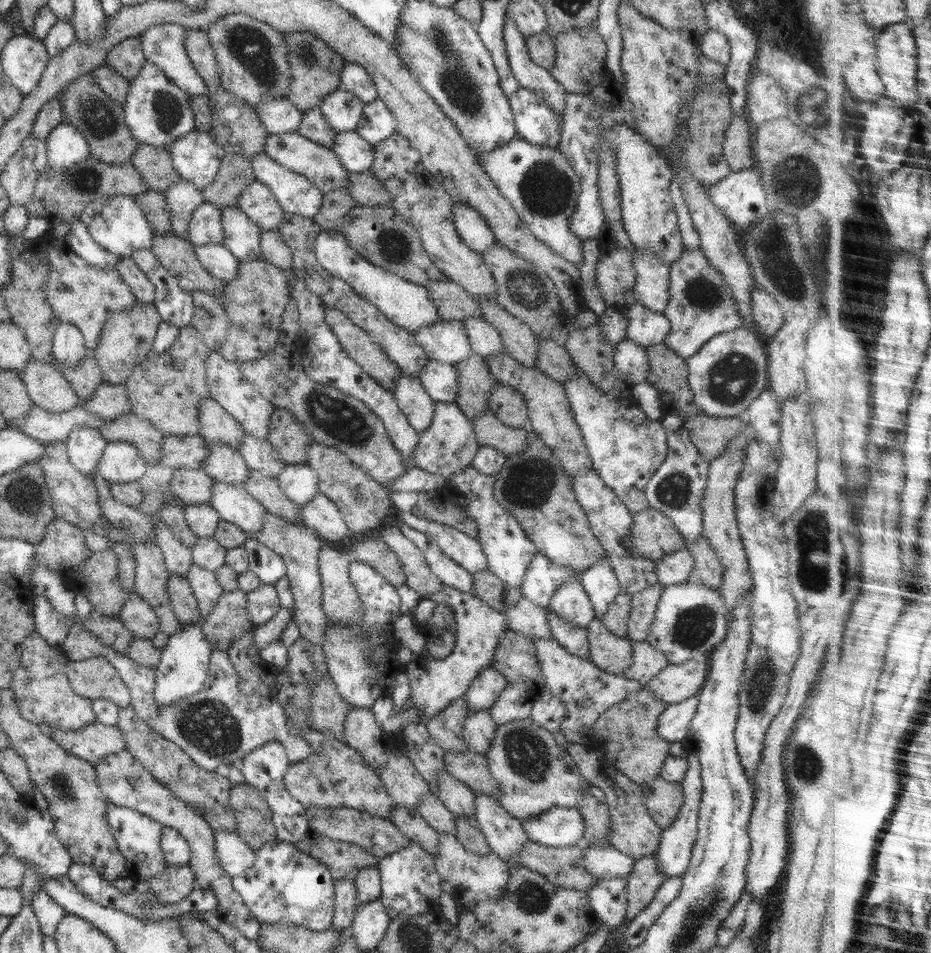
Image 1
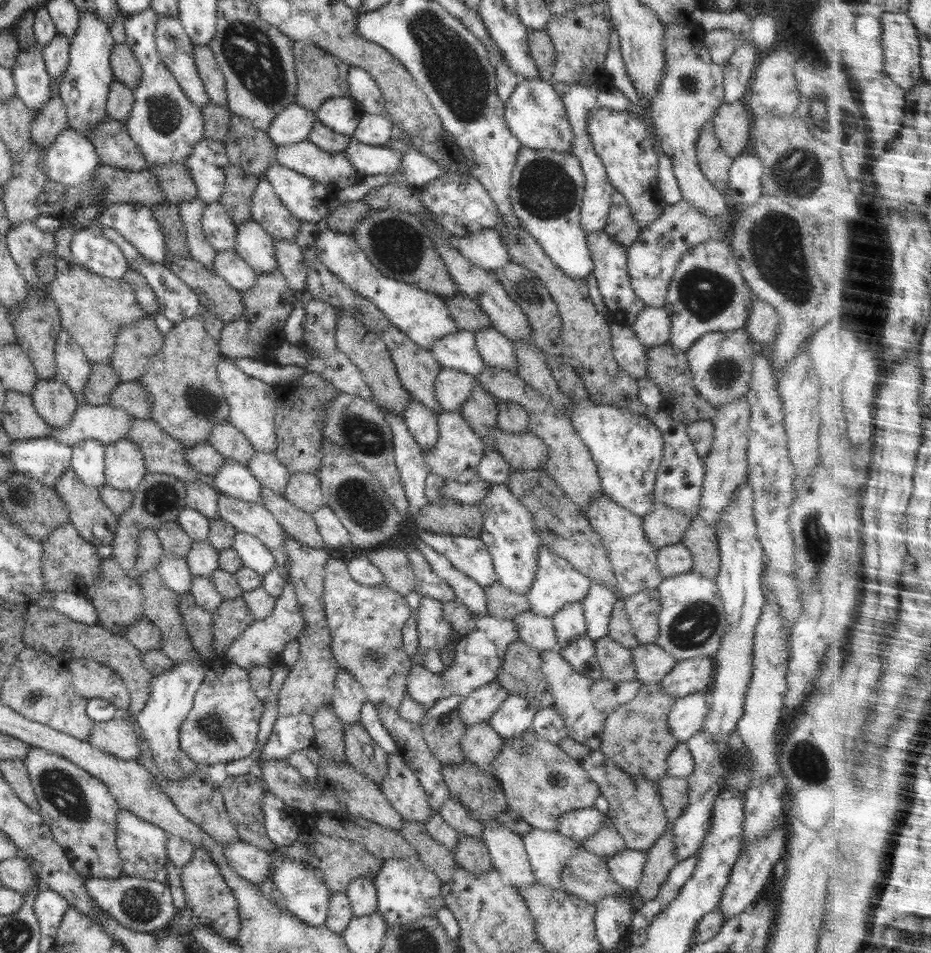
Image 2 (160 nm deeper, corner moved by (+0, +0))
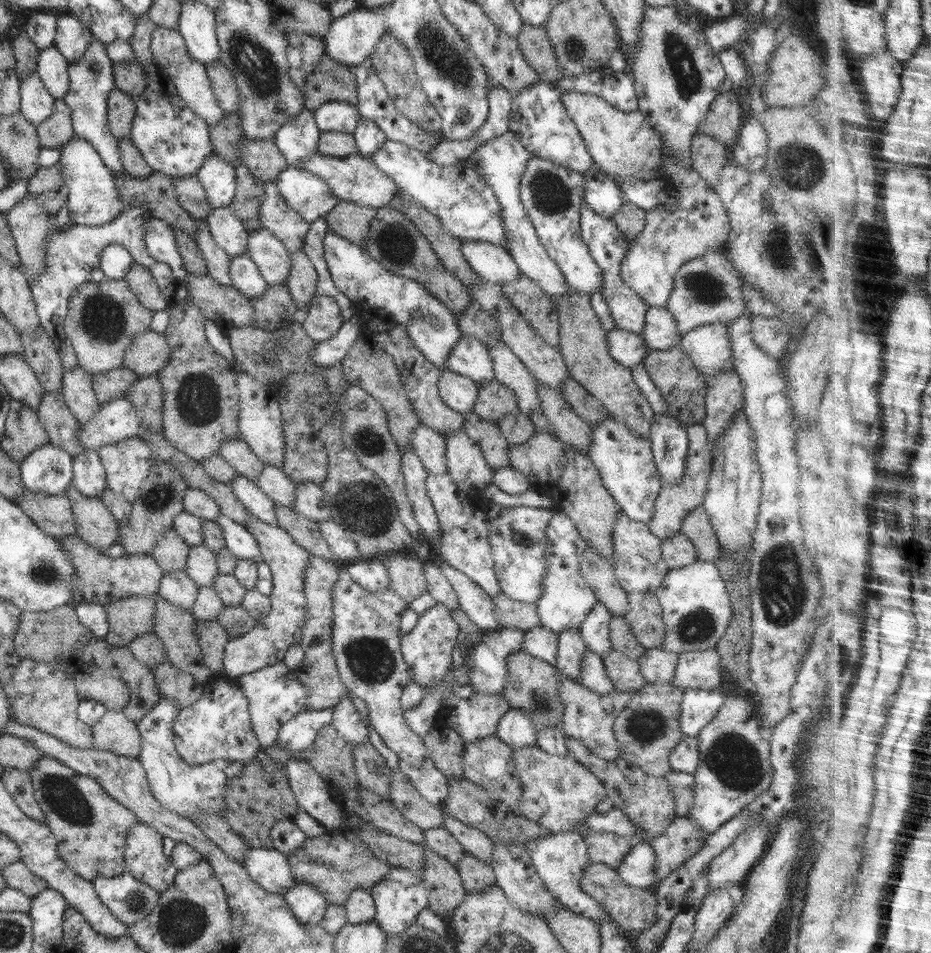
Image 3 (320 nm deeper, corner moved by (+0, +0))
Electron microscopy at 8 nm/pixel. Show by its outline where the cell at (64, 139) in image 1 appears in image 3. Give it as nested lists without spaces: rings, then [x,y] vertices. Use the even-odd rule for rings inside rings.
[[[78,136],[64,144],[59,162],[63,168],[64,185],[68,189],[67,208],[73,224],[83,226],[101,226],[112,222],[125,208],[118,198],[117,184],[112,171],[104,164],[95,147]]]

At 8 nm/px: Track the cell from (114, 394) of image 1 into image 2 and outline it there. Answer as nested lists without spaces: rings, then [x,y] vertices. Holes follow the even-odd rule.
[[[120,382],[112,391],[108,404],[123,408],[130,416],[151,418],[152,399],[148,391],[138,382]]]

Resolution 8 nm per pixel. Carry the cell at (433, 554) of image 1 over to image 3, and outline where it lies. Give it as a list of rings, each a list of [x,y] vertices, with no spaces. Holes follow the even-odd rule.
[[[447,562],[442,563],[439,567],[457,594],[459,608],[476,626],[480,627],[483,632],[498,630],[502,627],[495,615],[493,597],[486,594],[468,576]]]

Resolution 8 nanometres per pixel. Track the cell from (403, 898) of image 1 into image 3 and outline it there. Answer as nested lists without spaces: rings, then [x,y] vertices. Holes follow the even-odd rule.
[[[392,867],[390,872],[384,878],[370,889],[372,898],[375,902],[375,917],[373,921],[387,934],[398,936],[402,934],[408,927],[417,923],[417,916],[424,909],[429,910],[429,892],[425,889],[420,875],[416,876],[409,870],[403,868]]]

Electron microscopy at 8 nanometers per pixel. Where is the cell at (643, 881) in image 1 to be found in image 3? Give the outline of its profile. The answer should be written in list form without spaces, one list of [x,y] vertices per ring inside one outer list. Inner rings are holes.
[[[688,817],[678,818],[649,841],[656,855],[655,879],[660,882],[696,854],[707,836]]]

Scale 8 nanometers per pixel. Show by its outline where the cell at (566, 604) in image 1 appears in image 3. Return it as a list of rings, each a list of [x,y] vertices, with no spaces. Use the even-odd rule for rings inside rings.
[[[567,628],[558,633],[559,641],[555,668],[574,682],[580,681],[581,660],[587,651],[580,629]]]

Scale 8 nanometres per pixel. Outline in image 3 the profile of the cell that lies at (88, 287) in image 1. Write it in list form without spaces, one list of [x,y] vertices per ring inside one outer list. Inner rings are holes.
[[[105,278],[100,283],[89,281],[78,288],[70,297],[63,326],[78,365],[90,375],[124,367],[124,352],[137,335],[149,330],[154,312],[134,296],[124,280]]]

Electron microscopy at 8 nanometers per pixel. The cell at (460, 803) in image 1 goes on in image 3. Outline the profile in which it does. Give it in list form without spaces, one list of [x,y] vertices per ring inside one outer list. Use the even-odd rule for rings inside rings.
[[[443,812],[442,816],[443,828],[454,836],[465,852],[482,862],[491,862],[494,844],[487,834],[454,819],[449,813]]]

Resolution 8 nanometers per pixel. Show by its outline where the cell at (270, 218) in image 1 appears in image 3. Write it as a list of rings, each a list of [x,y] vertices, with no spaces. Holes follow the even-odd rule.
[[[275,182],[265,183],[264,197],[258,212],[261,226],[278,238],[288,253],[302,250],[309,224],[287,206]]]

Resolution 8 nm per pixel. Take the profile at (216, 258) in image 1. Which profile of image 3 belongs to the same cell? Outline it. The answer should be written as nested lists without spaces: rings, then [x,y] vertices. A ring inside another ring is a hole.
[[[248,255],[231,256],[228,272],[232,287],[238,289],[244,296],[249,298],[260,296],[267,289],[267,283]]]

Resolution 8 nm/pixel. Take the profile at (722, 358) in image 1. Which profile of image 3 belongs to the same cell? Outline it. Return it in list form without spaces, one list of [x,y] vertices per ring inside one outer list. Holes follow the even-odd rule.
[[[704,323],[693,329],[684,334],[678,346],[705,374],[706,382],[724,371],[734,371],[727,327],[720,323]]]

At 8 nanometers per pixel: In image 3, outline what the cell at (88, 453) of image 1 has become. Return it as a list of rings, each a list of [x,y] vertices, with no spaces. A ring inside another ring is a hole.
[[[85,449],[73,459],[72,486],[84,496],[101,497],[107,489],[107,474],[96,449]]]

